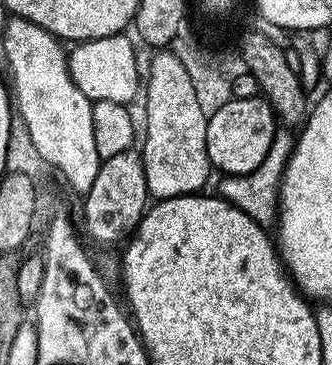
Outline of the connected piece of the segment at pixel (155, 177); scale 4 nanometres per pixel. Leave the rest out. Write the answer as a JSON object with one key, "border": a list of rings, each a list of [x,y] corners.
{"border":[[[170,50],[151,56],[143,89],[147,96],[147,139],[141,148],[148,193],[158,199],[198,193],[212,175],[207,148],[207,117],[198,105],[193,82],[180,59]]]}

